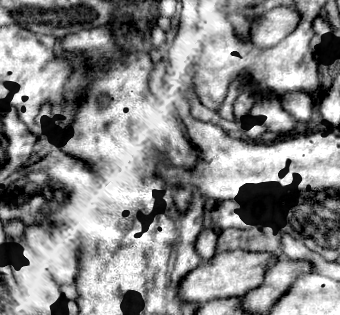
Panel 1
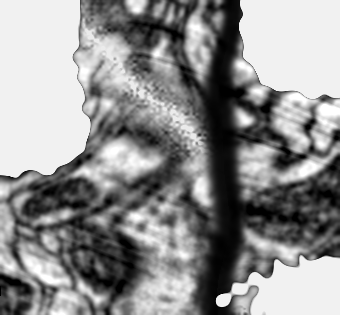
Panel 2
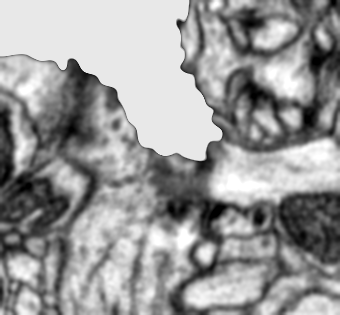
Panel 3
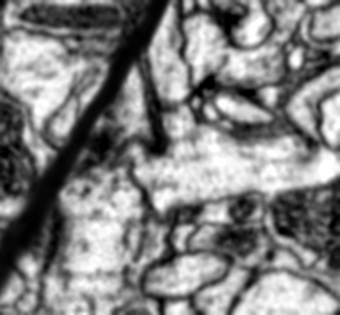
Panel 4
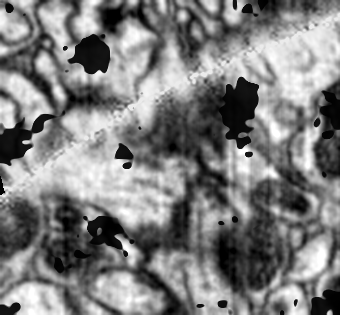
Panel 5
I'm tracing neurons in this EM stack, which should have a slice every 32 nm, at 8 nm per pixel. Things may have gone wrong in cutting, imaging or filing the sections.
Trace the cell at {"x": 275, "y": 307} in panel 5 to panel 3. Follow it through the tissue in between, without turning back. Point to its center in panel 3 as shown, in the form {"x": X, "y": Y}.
{"x": 29, "y": 306}

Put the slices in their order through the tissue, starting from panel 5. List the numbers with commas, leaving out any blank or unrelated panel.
5, 2, 4, 1, 3

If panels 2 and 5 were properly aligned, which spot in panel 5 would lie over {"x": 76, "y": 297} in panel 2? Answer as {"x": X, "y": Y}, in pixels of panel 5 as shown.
{"x": 281, "y": 293}

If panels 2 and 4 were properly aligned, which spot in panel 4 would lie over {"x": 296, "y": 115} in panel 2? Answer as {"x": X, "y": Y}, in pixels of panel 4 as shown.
{"x": 305, "y": 112}

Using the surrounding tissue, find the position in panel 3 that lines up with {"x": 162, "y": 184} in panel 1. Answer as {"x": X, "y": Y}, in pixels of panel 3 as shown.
{"x": 158, "y": 190}

